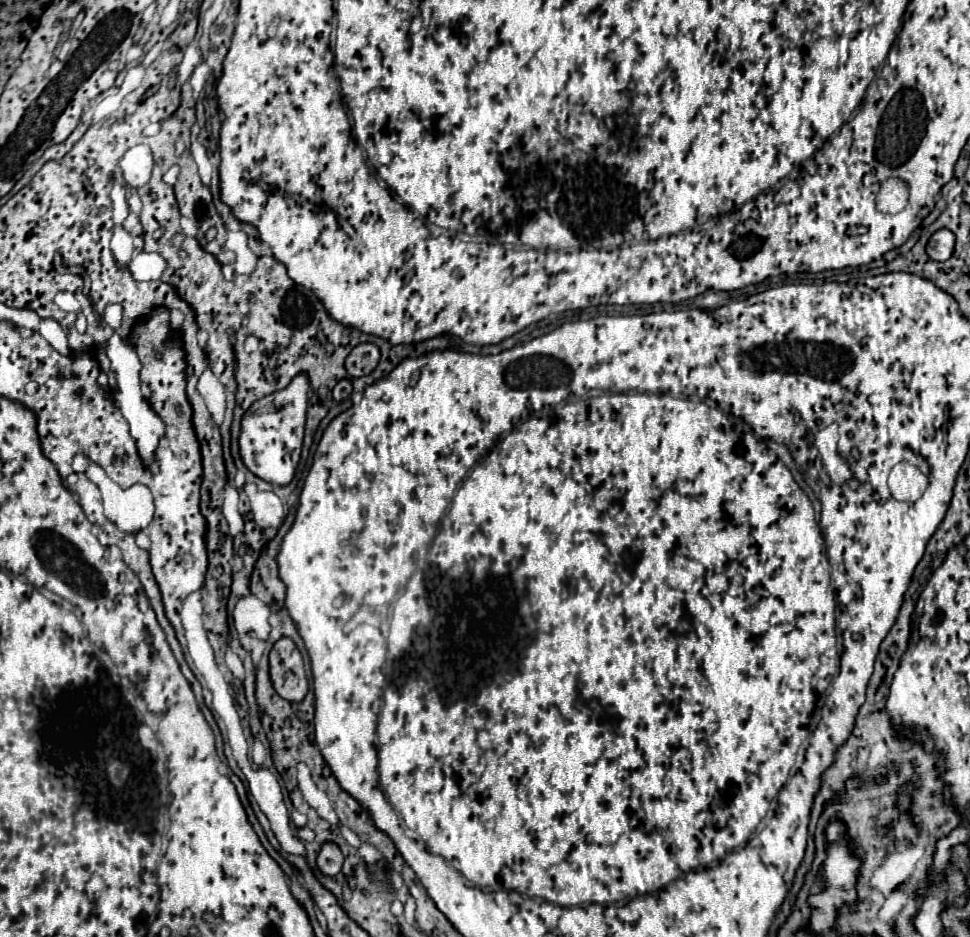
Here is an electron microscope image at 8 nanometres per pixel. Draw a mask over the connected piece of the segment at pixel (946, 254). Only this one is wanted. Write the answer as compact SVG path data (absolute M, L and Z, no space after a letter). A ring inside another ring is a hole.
M938 230L932 234L926 252L936 262L946 262L954 252L954 234L950 230Z

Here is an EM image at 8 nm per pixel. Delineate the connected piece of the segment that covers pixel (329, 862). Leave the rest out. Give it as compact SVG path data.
M328 842L322 846L318 854L318 868L324 876L336 876L342 870L342 862L344 862L344 856L336 844Z

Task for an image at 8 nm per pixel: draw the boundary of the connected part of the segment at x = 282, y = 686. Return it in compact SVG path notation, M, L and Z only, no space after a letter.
M280 638L270 650L270 678L276 694L290 702L302 702L308 692L308 680L302 654L290 638Z

